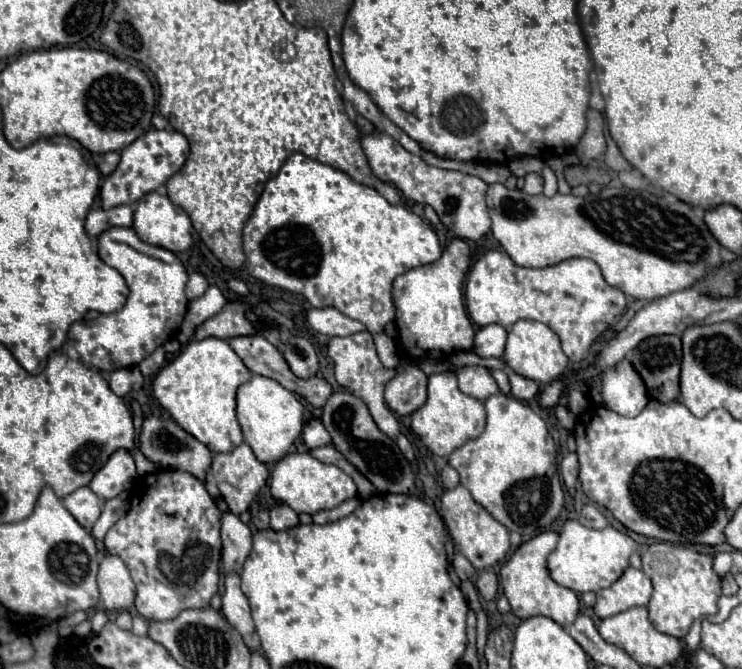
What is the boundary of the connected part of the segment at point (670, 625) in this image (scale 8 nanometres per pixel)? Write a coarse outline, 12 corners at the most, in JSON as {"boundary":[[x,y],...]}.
{"boundary":[[656,542],[642,554],[654,628],[684,638],[716,614],[712,554]]}

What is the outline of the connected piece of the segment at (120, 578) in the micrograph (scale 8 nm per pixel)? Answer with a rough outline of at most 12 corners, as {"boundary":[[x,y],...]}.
{"boundary":[[108,554],[98,570],[106,610],[134,604],[134,582],[120,556]]}

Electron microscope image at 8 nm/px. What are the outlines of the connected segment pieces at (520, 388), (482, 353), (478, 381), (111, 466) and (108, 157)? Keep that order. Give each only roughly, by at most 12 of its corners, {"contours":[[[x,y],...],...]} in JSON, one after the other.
{"contours":[[[508,372],[510,394],[532,400],[538,384],[516,372]],[[484,326],[474,336],[480,358],[502,358],[506,330]],[[466,366],[458,376],[464,394],[486,402],[500,388],[488,368]],[[120,448],[94,474],[90,490],[108,500],[136,480],[134,458]],[[106,152],[98,160],[102,176],[112,174],[120,160],[118,152]]]}

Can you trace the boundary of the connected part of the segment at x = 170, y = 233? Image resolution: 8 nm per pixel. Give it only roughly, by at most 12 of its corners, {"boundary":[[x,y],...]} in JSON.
{"boundary":[[158,192],[138,200],[132,228],[144,242],[188,250],[188,214]]}

